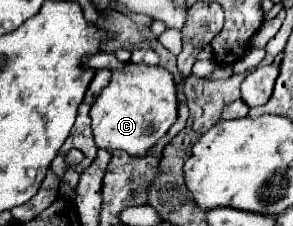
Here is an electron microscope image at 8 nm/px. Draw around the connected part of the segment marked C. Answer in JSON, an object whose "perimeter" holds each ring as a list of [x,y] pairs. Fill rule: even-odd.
{"perimeter":[[[128,61],[124,69],[112,69],[110,83],[100,91],[96,101],[90,107],[90,119],[92,119],[92,135],[98,149],[122,149],[126,153],[148,153],[156,141],[166,135],[170,125],[178,117],[178,97],[176,97],[176,81],[164,67],[144,65],[144,63],[132,63]]]}

